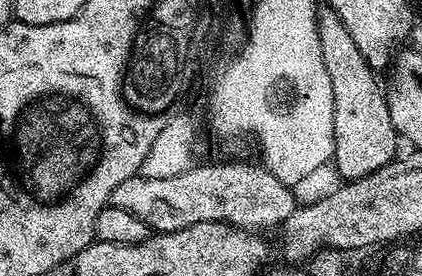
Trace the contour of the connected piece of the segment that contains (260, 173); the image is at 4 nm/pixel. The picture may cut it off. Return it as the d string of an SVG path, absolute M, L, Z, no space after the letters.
M206 163L190 167L176 177L147 179L136 174L116 185L110 198L113 206L128 209L155 232L179 231L188 225L230 223L246 231L267 233L281 228L294 211L295 192L267 171L265 166L249 167L246 163Z

